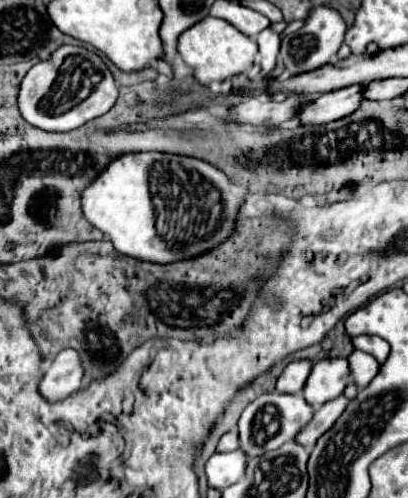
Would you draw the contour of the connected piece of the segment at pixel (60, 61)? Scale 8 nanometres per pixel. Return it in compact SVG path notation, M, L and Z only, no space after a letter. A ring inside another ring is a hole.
M60 46L48 60L38 62L22 80L18 106L24 120L54 132L68 132L106 114L118 98L112 72L104 60L82 46Z

